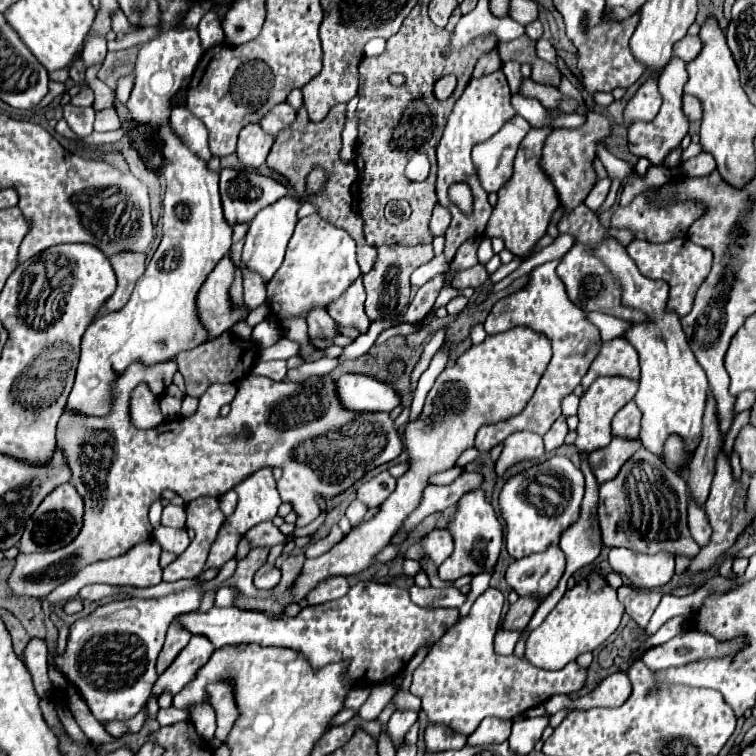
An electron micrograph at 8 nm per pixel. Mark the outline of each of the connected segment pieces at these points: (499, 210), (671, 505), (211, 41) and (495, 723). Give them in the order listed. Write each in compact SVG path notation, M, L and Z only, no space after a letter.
M532 127L526 133L524 141L518 147L516 159L514 159L512 179L508 179L508 183L504 183L504 187L500 187L494 213L492 213L488 227L486 227L486 235L488 237L502 237L506 249L510 249L514 255L526 257L530 253L534 243L546 233L552 211L560 205L558 195L556 195L556 187L552 185L552 181L544 173L544 169L540 167L542 149L544 149L546 137L552 131L554 131L554 127Z
M640 447L620 469L620 473L600 485L598 521L602 531L602 543L608 547L626 547L634 553L670 553L694 557L700 545L690 537L686 523L688 485L684 477L656 455Z
M208 11L202 19L206 19L206 21L200 21L198 33L200 33L204 49L210 49L210 47L222 43L224 31L222 31L222 25L220 25L220 21L216 17L216 11Z
M486 717L480 727L468 735L468 745L488 745L488 743L502 743L510 735L510 721L502 721L496 717Z

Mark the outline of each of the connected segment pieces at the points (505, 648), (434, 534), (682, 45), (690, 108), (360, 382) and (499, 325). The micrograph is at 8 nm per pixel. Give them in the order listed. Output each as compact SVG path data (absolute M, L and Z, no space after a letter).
M500 629L496 633L496 639L494 639L494 651L496 651L496 655L506 655L506 657L512 655L518 637L520 637L518 631L502 631Z
M432 529L430 533L426 533L420 541L420 547L424 549L424 553L430 557L430 561L438 567L440 563L444 563L452 549L454 549L454 543L452 543L452 535L446 531L446 529Z
M686 35L684 39L680 39L680 41L676 43L676 47L674 47L674 55L688 63L688 61L692 61L692 59L700 53L700 49L702 49L700 39L698 39L698 37L692 37L692 35Z
M684 95L684 105L682 105L682 109L684 109L684 115L688 117L688 121L696 121L696 119L702 117L702 105L700 105L700 101L698 101L696 97L692 97L692 95Z
M342 375L336 381L336 391L344 409L360 413L388 413L400 403L398 393L390 385L384 385L378 379L366 375Z
M548 261L544 265L534 267L528 277L528 283L520 291L500 299L486 317L484 327L486 327L488 335L502 333L502 331L508 331L518 325L526 325L526 327L532 327L534 331L540 331L546 337L550 337L554 353L552 353L548 371L544 371L538 387L536 387L536 393L528 401L526 409L506 421L486 425L478 431L476 449L480 449L480 451L490 451L494 445L502 443L508 435L512 435L516 431L532 431L532 433L544 435L552 427L552 423L560 417L560 399L574 391L574 387L580 383L580 379L588 371L590 363L594 361L596 353L600 351L598 329L592 323L588 323L586 313L568 299L564 285L560 283L560 277L556 275L556 265L558 265L558 261Z

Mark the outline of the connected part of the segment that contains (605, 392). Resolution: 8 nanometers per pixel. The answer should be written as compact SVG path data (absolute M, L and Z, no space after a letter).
M598 377L590 389L580 397L580 407L578 407L578 439L576 439L576 449L578 451L594 451L598 447L606 447L612 439L612 427L610 421L616 415L620 407L624 407L628 401L634 399L636 395L638 381L636 379L624 379L624 377Z

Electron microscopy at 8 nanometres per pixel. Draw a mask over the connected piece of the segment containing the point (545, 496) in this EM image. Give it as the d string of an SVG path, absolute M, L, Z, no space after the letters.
M554 455L552 459L534 465L532 469L514 475L512 479L506 481L500 493L500 505L502 505L502 515L506 519L508 535L506 535L506 549L512 557L520 559L530 553L546 551L550 545L558 545L560 535L580 519L580 505L584 497L584 475L578 467L568 457L558 457Z

